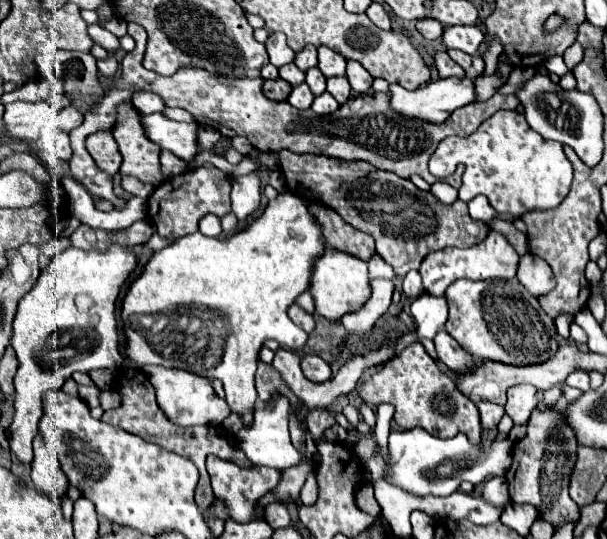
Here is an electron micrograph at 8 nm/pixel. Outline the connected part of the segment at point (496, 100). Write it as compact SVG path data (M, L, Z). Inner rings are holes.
M128 23L128 35L136 41L136 47L122 59L122 77L114 81L114 87L118 89L154 91L164 99L166 107L182 107L190 111L198 125L210 125L222 131L224 137L244 135L258 151L264 153L294 149L294 153L320 153L344 161L362 159L378 169L398 173L404 179L416 173L426 183L438 181L428 171L428 159L442 139L450 135L468 137L492 113L500 109L516 109L520 105L516 95L496 93L484 103L470 103L452 111L448 121L440 125L428 125L424 121L412 121L400 117L398 113L392 113L392 109L388 109L388 93L366 93L348 99L332 115L316 115L312 109L300 111L288 105L288 101L270 101L262 93L262 79L230 79L192 67L180 69L176 71L176 75L170 77L148 71L142 65L146 49L144 27L140 27L138 23Z

